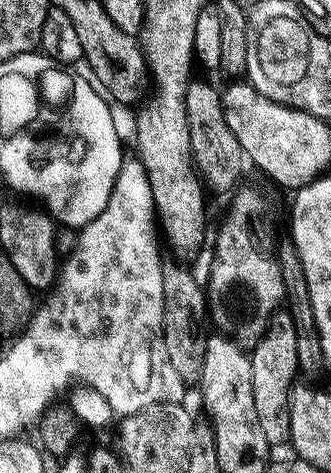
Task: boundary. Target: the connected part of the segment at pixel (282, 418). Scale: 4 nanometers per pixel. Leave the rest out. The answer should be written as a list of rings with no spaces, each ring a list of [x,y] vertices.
[[[278,309],[269,318],[264,331],[259,335],[254,347],[251,347],[251,381],[255,397],[255,413],[259,417],[259,429],[267,437],[270,445],[288,444],[289,438],[289,394],[297,375],[299,358],[296,355],[297,326],[288,310]]]

